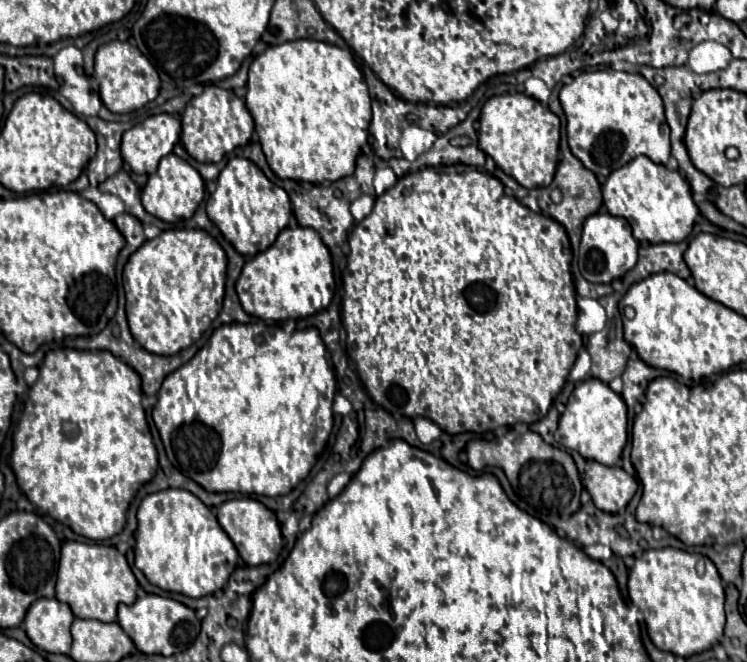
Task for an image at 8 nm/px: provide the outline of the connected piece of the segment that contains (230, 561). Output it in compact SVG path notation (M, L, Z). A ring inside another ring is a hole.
M166 489L142 499L134 553L134 565L152 585L186 597L216 593L238 565L238 551L228 535L224 535L216 515L196 495L184 489Z

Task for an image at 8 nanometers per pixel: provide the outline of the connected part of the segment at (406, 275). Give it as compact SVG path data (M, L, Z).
M424 167L398 179L398 183L384 195L376 197L374 209L368 217L358 221L350 235L348 269L344 271L344 329L346 351L356 363L358 375L376 405L394 417L426 417L442 427L442 431L456 435L464 431L486 433L500 425L534 423L546 417L554 397L562 391L570 367L582 347L582 335L576 331L576 291L570 275L570 243L564 227L554 219L530 211L512 195L504 193L504 185L474 167Z

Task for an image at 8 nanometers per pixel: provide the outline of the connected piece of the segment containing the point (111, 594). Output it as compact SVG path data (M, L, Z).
M68 541L62 547L56 599L70 605L74 617L78 619L98 619L104 623L116 621L118 603L132 605L136 601L138 581L122 553L116 547L106 547L98 543L78 543Z

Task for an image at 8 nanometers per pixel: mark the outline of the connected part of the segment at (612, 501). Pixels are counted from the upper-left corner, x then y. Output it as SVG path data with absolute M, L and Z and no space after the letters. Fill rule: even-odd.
M588 461L584 487L600 511L616 515L634 497L638 483L620 467L606 467L602 463Z

